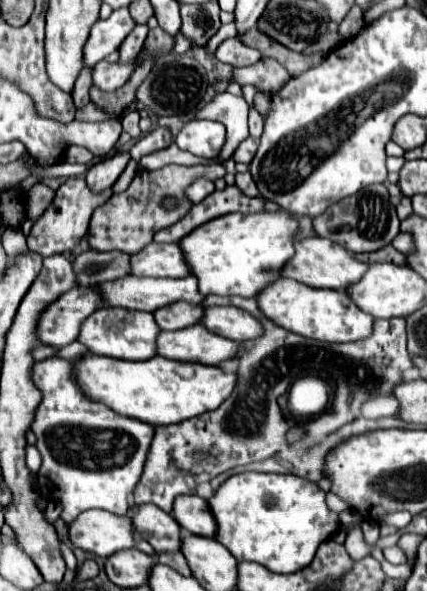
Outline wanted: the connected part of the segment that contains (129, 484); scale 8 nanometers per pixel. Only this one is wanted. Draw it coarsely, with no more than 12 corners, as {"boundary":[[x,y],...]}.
{"boundary":[[35,362],[39,494],[127,514],[155,436]]}

